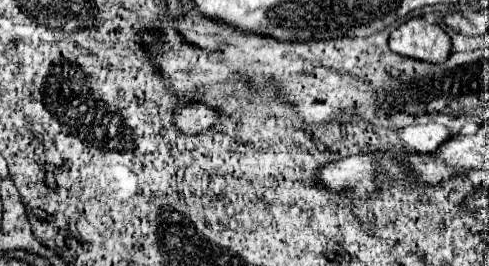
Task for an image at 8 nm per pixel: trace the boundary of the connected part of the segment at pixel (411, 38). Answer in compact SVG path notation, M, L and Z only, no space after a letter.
M422 17L410 19L390 33L390 51L428 63L444 63L450 53L450 37Z

